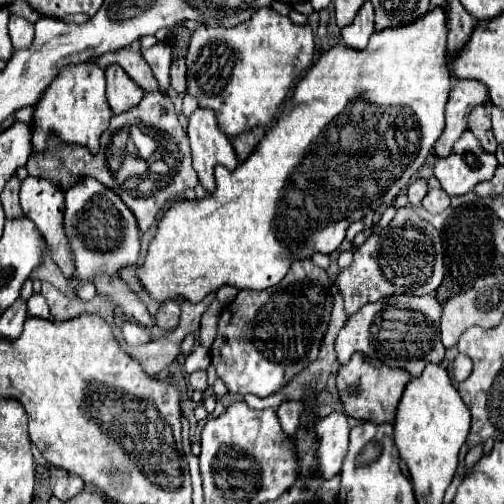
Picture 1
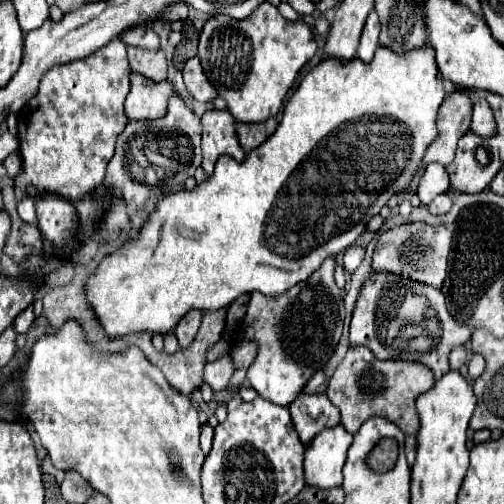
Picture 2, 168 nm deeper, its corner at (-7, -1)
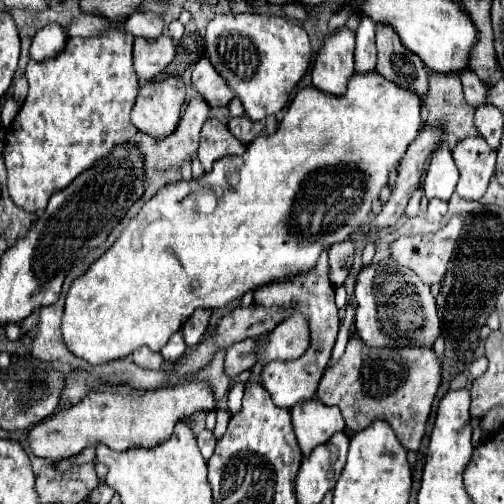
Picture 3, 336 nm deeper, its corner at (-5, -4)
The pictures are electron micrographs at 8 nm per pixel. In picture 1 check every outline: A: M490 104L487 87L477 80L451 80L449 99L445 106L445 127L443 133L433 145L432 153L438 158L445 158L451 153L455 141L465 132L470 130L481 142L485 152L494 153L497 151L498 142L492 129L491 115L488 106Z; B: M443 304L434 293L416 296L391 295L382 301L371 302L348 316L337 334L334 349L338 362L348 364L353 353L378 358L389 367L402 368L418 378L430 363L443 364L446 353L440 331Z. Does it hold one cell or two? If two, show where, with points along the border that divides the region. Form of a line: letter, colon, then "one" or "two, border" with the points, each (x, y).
A: two, border (487, 106), (485, 104), (477, 104), (469, 112), (467, 117), (468, 129)
B: one

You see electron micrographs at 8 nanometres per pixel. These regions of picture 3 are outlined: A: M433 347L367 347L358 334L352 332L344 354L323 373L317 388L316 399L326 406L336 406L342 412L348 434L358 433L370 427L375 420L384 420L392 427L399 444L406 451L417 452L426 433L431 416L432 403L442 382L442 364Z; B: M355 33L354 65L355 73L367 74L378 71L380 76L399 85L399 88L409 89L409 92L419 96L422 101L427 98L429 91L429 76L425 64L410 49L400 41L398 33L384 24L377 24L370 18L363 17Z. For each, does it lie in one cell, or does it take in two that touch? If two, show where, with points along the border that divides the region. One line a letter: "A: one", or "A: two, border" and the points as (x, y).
A: one
B: two, border (376, 25), (374, 35), (376, 47), (375, 70)

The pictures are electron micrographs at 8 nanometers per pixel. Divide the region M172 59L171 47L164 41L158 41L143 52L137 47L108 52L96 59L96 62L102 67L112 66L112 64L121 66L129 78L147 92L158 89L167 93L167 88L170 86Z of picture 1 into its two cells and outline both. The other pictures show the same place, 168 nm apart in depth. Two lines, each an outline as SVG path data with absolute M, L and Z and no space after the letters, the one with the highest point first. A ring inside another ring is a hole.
M158 41L151 48L141 52L149 67L152 68L153 74L159 83L161 92L167 93L167 88L170 86L170 66L172 64L172 50L166 42Z
M137 47L122 48L117 50L117 52L108 52L96 59L96 62L102 67L112 66L112 64L121 66L129 78L147 92L159 89L159 83L153 74L152 68L149 67Z

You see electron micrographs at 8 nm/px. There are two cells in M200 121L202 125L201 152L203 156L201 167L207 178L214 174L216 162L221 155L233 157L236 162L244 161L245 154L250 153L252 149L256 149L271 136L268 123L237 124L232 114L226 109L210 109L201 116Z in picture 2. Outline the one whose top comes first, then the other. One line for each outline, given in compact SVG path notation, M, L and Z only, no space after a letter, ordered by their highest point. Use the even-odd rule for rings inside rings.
M210 109L201 118L201 164L207 178L212 177L217 160L221 155L233 157L236 162L244 161L245 152L236 136L237 121L226 109Z
M240 123L236 126L236 136L238 136L240 146L247 154L263 144L271 134L268 123Z

